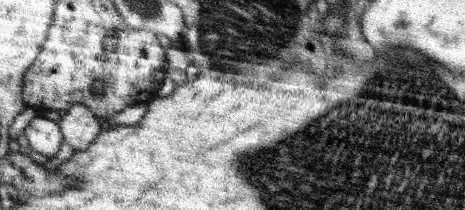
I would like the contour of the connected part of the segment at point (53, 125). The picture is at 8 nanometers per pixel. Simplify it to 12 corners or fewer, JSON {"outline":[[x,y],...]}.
{"outline":[[36,115],[23,133],[50,157],[64,141],[59,122]]}

